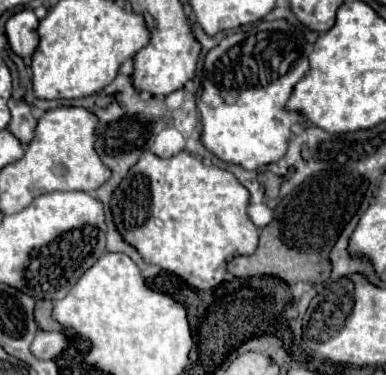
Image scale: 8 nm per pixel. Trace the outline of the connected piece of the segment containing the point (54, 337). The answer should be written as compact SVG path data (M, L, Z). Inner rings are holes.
M39 331L33 339L31 351L39 359L53 359L59 357L67 347L67 337L55 331Z

